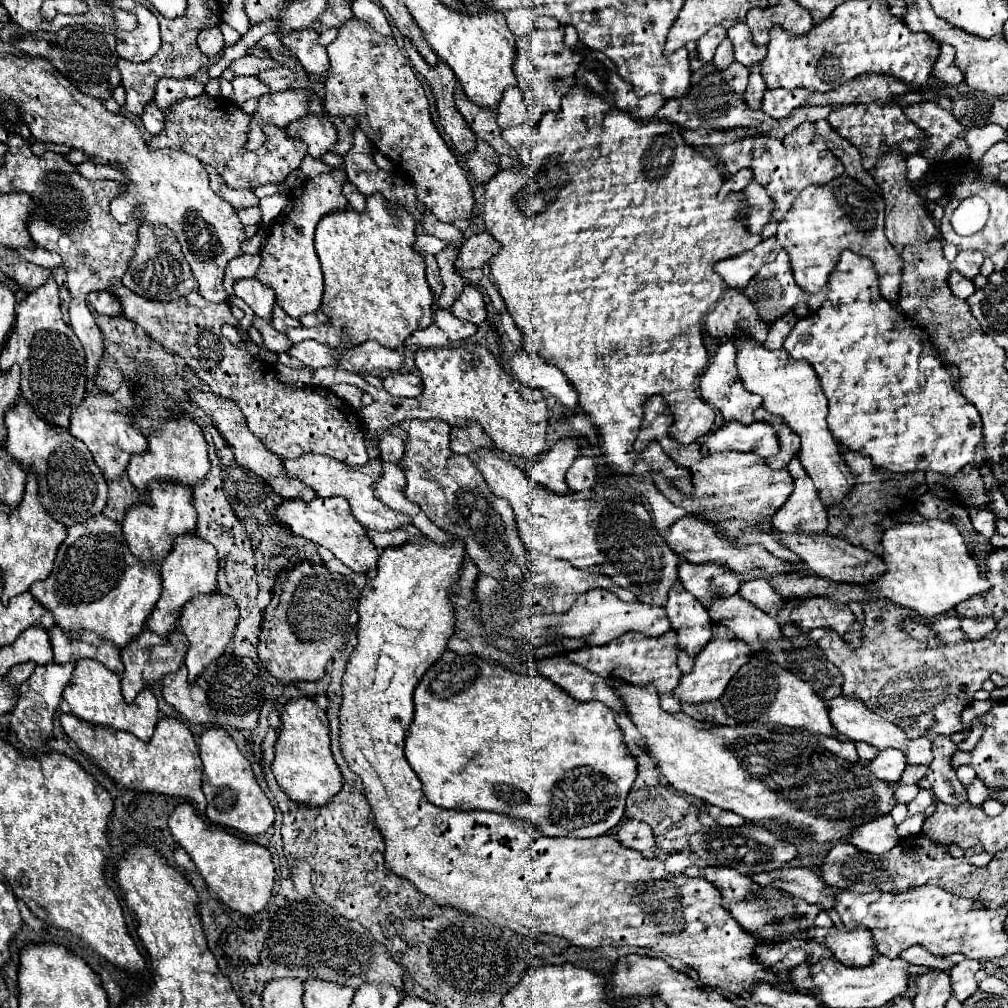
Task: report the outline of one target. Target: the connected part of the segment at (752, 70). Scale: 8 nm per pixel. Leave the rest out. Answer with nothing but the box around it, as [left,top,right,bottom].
[745,63,767,109]

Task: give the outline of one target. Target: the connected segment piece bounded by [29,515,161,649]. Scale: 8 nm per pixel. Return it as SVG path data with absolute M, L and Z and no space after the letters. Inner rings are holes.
M95 515L83 525L67 529L51 575L31 585L29 593L37 603L53 613L55 625L65 633L93 631L99 637L113 641L117 649L125 649L143 631L145 619L155 607L161 593L159 565L145 567L129 551L121 525Z

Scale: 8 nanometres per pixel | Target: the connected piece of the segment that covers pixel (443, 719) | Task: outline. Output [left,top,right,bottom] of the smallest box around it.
[405,651,637,837]

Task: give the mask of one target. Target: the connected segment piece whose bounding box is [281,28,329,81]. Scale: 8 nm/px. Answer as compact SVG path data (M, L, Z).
M302 29L292 31L289 35L283 37L281 41L293 51L299 53L299 63L313 73L317 79L325 81L325 73L329 67L327 51L318 41L319 34L313 29Z

